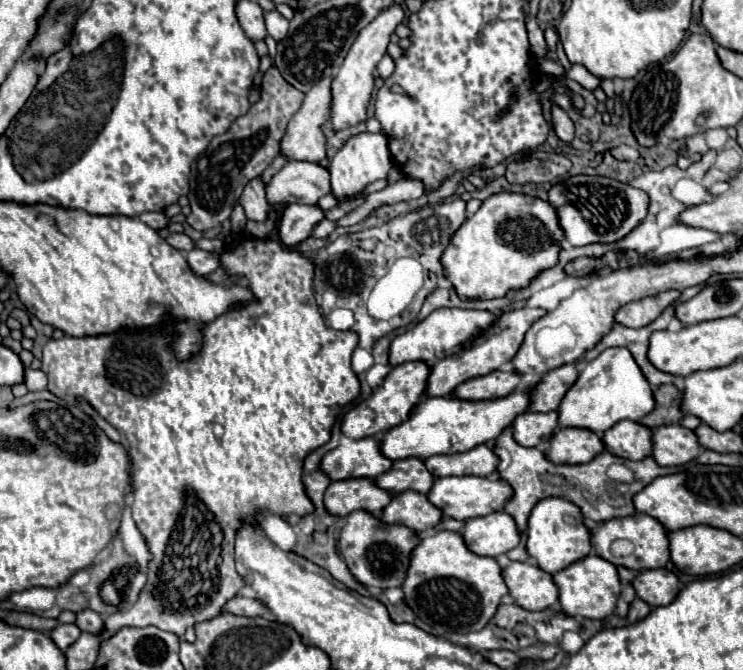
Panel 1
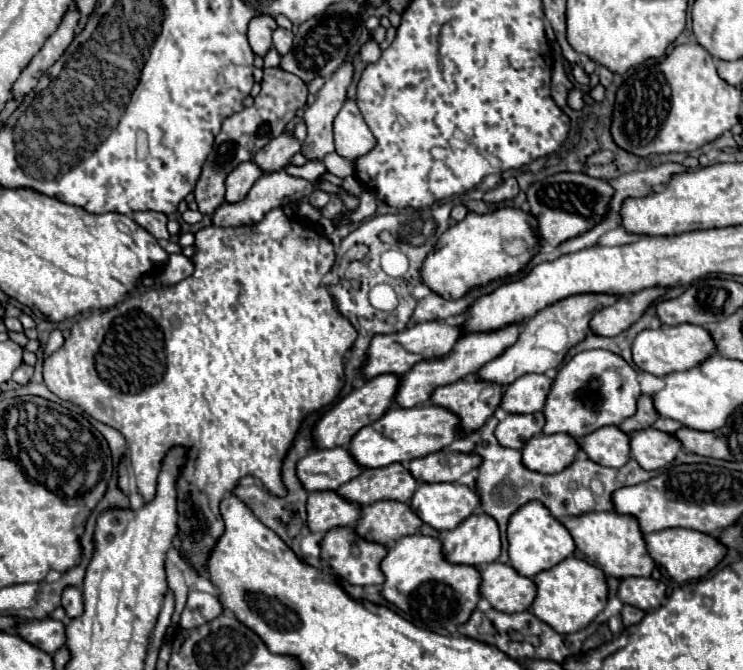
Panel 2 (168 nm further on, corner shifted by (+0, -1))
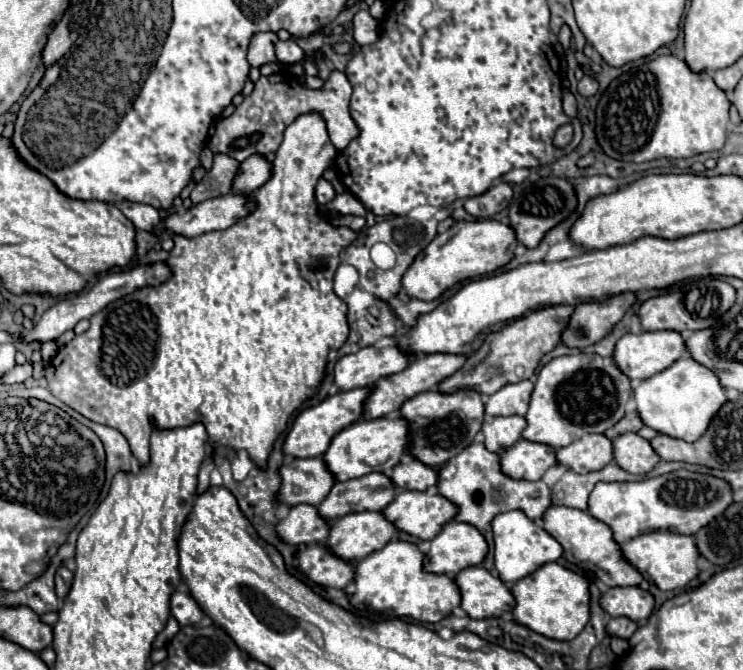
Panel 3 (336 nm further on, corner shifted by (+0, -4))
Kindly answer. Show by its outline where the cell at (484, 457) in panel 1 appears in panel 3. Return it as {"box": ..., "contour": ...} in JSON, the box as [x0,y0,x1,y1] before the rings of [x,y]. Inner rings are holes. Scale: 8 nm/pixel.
{"box":[391,456,439,490],"contour":[[[403,456],[397,464],[397,470],[393,468],[391,480],[401,490],[427,490],[431,486],[437,486],[439,470],[419,462],[413,456]]]}

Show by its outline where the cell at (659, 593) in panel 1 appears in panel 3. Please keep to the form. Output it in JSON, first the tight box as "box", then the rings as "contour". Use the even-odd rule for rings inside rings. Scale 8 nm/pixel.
{"box":[601,586,655,620],"contour":[[[629,586],[629,588],[609,588],[601,596],[601,606],[609,616],[629,616],[631,620],[649,618],[655,606],[651,592]]]}

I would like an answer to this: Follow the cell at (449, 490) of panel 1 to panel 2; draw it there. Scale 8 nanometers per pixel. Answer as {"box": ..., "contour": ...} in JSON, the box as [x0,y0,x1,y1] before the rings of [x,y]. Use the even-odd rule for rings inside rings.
{"box":[409,483,479,531],"contour":[[[419,483],[409,507],[423,523],[437,531],[449,531],[479,507],[479,495],[465,485]]]}

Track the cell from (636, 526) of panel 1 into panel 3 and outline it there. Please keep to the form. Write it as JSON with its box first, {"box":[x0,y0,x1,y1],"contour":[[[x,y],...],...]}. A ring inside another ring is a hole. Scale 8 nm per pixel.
{"box":[543,506,643,586],"contour":[[[553,506],[543,516],[543,528],[563,546],[565,560],[573,566],[577,566],[583,572],[593,574],[601,584],[605,586],[637,586],[641,584],[643,576],[641,572],[631,566],[621,552],[621,546],[615,542],[611,528],[593,518],[589,512],[577,510],[577,508],[565,508],[565,506]]]}

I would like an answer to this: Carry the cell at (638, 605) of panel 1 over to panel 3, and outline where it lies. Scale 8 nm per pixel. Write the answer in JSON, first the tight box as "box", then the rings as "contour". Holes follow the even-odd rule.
{"box":[607,616,637,638],"contour":[[[617,616],[607,622],[607,632],[613,636],[619,636],[619,638],[629,638],[635,630],[637,630],[637,622],[633,622],[631,618],[625,618],[625,616]]]}

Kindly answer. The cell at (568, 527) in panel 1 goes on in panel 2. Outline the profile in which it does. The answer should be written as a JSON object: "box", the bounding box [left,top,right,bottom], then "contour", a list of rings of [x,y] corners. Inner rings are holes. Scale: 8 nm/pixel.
{"box":[507,501,575,579],"contour":[[[539,501],[521,505],[521,509],[517,509],[517,513],[513,513],[513,517],[509,517],[507,543],[509,543],[507,553],[509,553],[511,567],[529,579],[535,577],[539,571],[555,567],[557,563],[561,563],[565,557],[573,555],[573,551],[575,551],[575,543],[573,543],[569,531]]]}

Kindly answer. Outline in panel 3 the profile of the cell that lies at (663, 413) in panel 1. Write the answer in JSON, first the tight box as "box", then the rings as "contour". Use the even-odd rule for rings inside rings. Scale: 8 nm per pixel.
{"box":[605,410,643,440],"contour":[[[629,410],[629,412],[625,414],[623,420],[619,420],[613,428],[609,428],[609,430],[605,432],[605,436],[609,436],[611,440],[615,440],[615,438],[621,436],[621,434],[627,434],[627,432],[639,432],[641,428],[643,428],[643,420],[641,420],[639,412],[637,412],[637,410]]]}

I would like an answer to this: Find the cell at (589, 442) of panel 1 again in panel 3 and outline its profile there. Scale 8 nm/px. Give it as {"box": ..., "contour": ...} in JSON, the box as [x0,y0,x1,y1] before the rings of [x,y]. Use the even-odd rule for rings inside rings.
{"box":[501,440,557,480],"contour":[[[519,440],[501,454],[501,470],[513,478],[541,480],[551,466],[557,466],[557,450],[549,444]]]}

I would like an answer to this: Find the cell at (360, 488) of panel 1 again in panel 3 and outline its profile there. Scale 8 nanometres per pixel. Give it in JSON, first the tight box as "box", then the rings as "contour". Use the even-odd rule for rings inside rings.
{"box":[277,504,333,546],"contour":[[[297,504],[297,506],[291,508],[291,512],[287,514],[287,518],[283,518],[277,524],[277,532],[279,532],[279,536],[285,542],[289,542],[293,546],[311,544],[311,542],[323,544],[329,538],[331,524],[333,522],[325,520],[317,512],[317,506]]]}

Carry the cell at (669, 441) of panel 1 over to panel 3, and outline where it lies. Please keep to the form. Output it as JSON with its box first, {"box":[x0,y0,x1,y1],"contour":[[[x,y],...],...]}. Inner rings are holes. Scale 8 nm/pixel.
{"box":[613,434,661,474],"contour":[[[625,434],[613,440],[615,462],[631,474],[647,474],[661,460],[653,450],[651,442],[639,434]]]}

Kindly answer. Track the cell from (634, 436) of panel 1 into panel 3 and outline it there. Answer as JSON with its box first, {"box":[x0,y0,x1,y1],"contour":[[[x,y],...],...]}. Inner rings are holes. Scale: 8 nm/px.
{"box":[557,434,615,474],"contour":[[[589,434],[565,448],[559,448],[557,460],[567,468],[585,474],[611,464],[615,460],[615,450],[613,442],[605,434]]]}

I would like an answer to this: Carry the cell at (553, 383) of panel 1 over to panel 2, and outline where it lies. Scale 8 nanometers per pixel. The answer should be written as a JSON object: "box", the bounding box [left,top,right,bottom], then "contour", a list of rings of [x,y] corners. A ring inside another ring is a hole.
{"box":[499,375,551,413],"contour":[[[525,375],[503,389],[499,407],[507,413],[537,413],[545,405],[545,397],[551,389],[547,375]]]}

